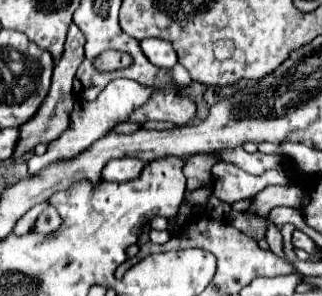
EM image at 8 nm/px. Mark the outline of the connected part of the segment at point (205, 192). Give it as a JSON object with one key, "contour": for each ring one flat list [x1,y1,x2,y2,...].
{"contour":[[200,189,192,192,192,193,186,193,185,198,188,202,190,202,192,205,206,205,206,199,210,197,210,193,212,193,212,189]]}

